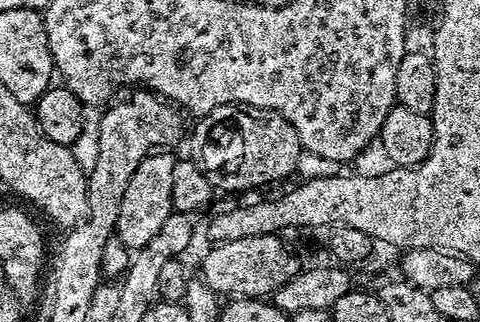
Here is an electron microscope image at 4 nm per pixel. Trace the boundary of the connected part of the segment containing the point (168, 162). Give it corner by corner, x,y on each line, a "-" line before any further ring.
153,151
138,163
134,175
126,183
126,191
122,195
122,203
118,211
118,219
114,230
121,243
129,251
135,251
150,242
150,239
162,227
167,217
173,213
172,187
174,185
175,156
164,151

